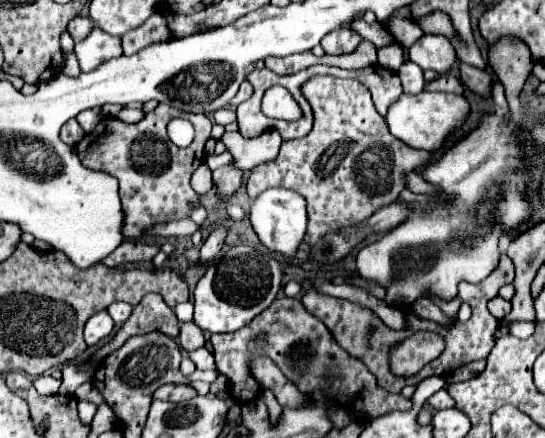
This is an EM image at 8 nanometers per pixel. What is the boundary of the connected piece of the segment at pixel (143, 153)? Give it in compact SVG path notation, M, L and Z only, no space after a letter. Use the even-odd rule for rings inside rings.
M158 104L154 110L150 110L140 122L136 124L124 124L116 118L106 118L104 122L100 122L98 126L100 130L94 130L92 134L86 134L82 138L82 142L76 146L78 158L82 162L82 166L90 168L90 170L100 170L106 172L110 176L114 176L120 184L120 200L122 200L122 210L124 210L124 226L122 226L122 236L124 240L136 240L142 236L142 230L146 226L154 226L160 222L170 222L170 220L180 220L180 218L188 218L190 212L194 210L190 204L198 202L198 194L192 190L190 186L190 176L192 172L204 162L204 144L210 138L210 130L212 130L212 122L204 116L204 114L188 114L188 112L180 112L168 104ZM172 118L188 118L194 124L196 136L192 140L192 144L188 148L178 148L168 140L166 134L166 124Z

